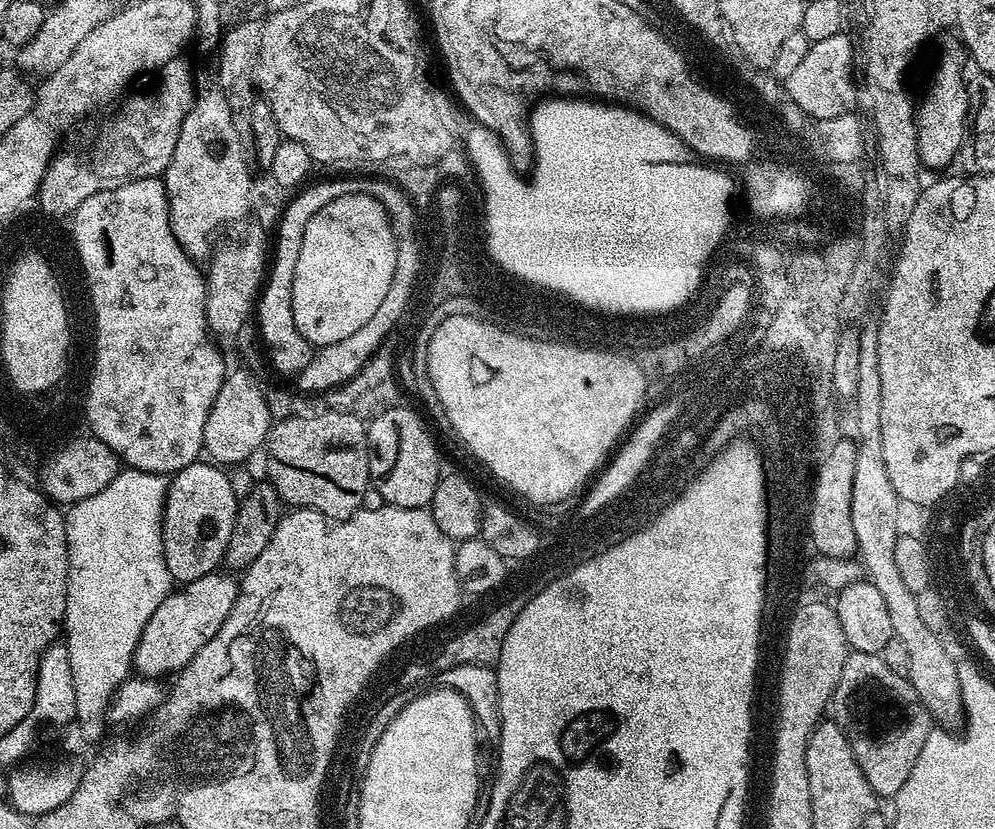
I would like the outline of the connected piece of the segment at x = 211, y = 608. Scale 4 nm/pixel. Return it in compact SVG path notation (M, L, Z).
M217 570L177 587L164 599L162 606L158 606L154 614L150 614L150 622L146 622L132 656L132 664L135 671L136 668L140 671L137 673L141 677L171 677L179 673L180 669L192 661L194 654L198 654L198 650L202 650L202 646L206 646L206 642L210 642L210 638L214 638L214 634L222 630L222 622L226 622L230 610L236 604L238 591L237 581L231 580L231 575L223 576L222 573L224 572Z

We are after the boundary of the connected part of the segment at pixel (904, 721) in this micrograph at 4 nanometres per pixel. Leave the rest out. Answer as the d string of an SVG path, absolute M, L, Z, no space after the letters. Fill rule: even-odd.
M849 651L830 701L830 712L848 735L866 782L870 782L877 796L896 797L898 790L906 786L906 778L910 778L910 770L914 770L914 762L918 762L918 754L922 754L922 746L926 746L926 738L934 730L934 719L919 700L909 677L894 674L883 655Z

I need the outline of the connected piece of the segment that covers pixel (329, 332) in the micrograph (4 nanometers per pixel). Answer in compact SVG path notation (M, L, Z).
M349 190L334 198L334 202L322 206L322 210L310 218L310 226L306 226L306 234L302 238L302 250L298 254L298 270L294 270L292 291L294 322L309 345L339 342L374 318L374 310L382 306L382 298L386 298L386 290L390 290L390 282L394 278L397 243L387 210L377 202L375 195L369 193L367 196L364 192Z

